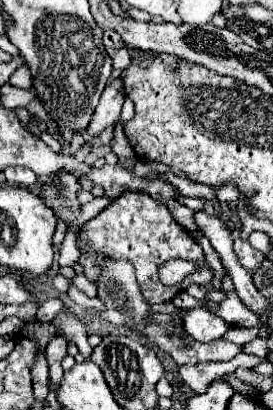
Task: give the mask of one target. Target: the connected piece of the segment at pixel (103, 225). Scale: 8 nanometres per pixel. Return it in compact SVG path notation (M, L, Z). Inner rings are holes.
M124 192L118 200L112 200L96 218L88 220L82 226L82 230L80 230L78 238L76 238L76 248L80 252L78 264L84 268L84 274L92 282L98 282L100 274L102 274L100 272L102 264L96 260L96 256L110 258L110 260L126 258L136 270L136 280L138 280L138 286L142 290L142 296L150 304L154 304L150 308L152 312L168 312L168 314L172 314L172 310L176 310L176 306L170 300L178 292L182 292L184 286L190 286L192 282L204 284L206 280L210 280L210 274L206 278L206 274L200 274L200 270L188 274L176 286L164 286L158 280L158 268L164 262L172 260L172 258L200 262L200 246L190 236L190 232L186 228L182 228L172 218L172 214L168 212L166 206L156 206L156 200L152 200L148 194L142 194L142 192ZM158 302L164 302L164 304L158 304Z

